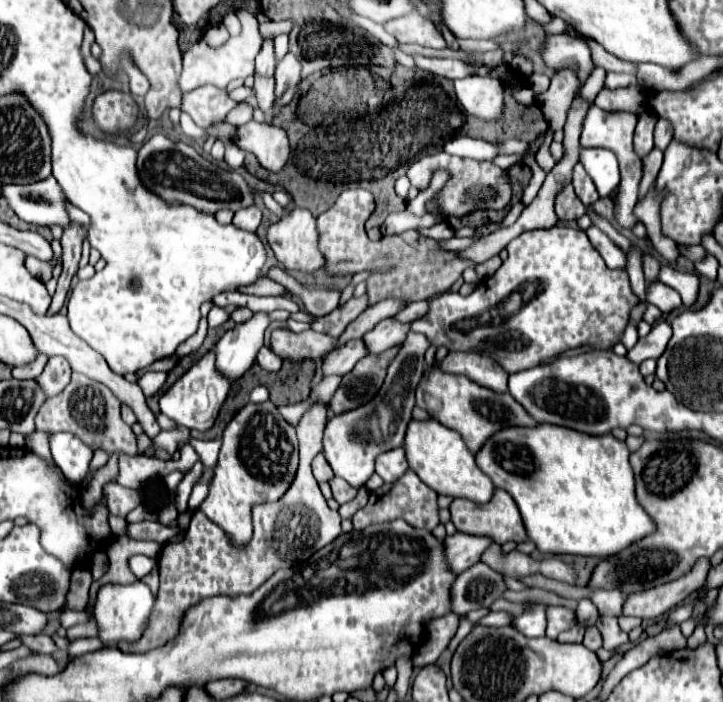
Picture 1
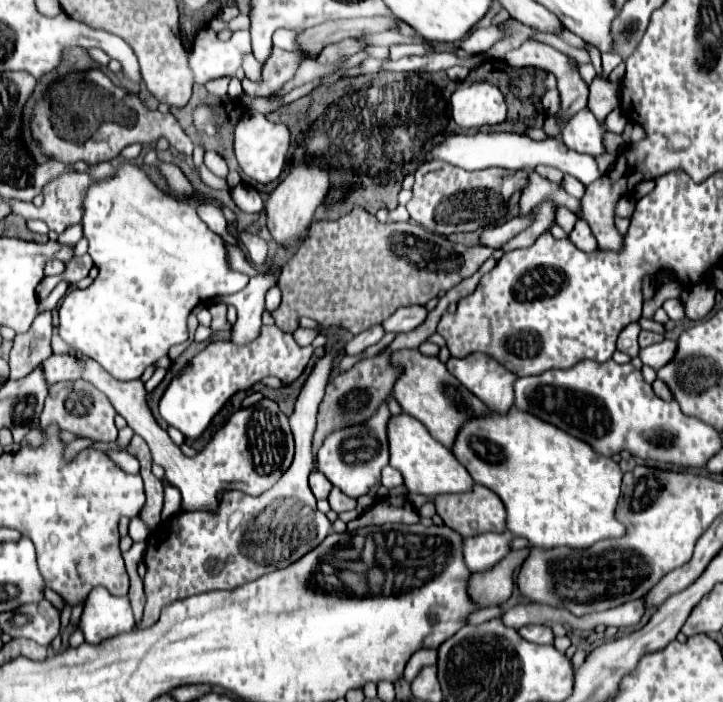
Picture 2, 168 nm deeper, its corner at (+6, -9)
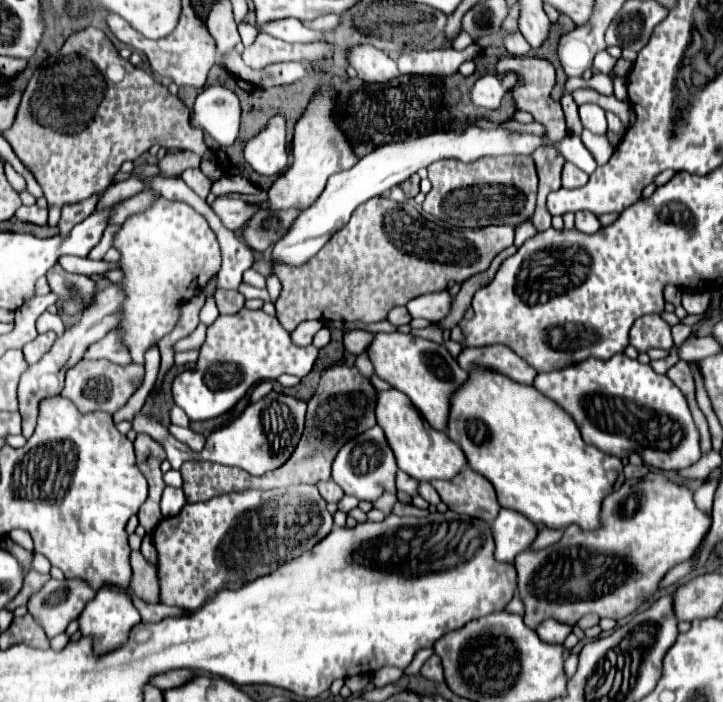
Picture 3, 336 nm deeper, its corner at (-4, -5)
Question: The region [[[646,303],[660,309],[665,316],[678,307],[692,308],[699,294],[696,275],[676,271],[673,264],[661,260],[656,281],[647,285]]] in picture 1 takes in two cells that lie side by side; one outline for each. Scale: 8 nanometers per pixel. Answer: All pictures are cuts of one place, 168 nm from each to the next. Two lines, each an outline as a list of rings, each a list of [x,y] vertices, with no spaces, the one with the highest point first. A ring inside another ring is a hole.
[[[661,260],[657,280],[680,294],[683,307],[692,308],[699,294],[699,279],[696,275],[676,271],[673,264]]]
[[[657,279],[647,285],[647,291],[646,303],[654,304],[664,316],[683,305],[680,294]]]

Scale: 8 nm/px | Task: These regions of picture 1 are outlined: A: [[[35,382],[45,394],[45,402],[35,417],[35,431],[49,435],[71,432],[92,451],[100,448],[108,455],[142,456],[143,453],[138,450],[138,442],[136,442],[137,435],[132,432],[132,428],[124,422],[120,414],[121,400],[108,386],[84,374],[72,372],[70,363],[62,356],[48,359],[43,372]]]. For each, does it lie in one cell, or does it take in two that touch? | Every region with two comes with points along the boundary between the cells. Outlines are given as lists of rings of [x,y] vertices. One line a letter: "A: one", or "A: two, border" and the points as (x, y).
A: two, border (72, 372), (66, 385), (56, 395), (45, 399)

